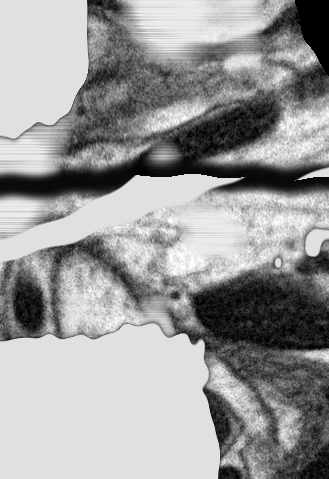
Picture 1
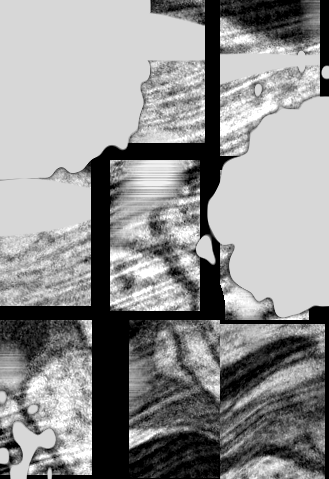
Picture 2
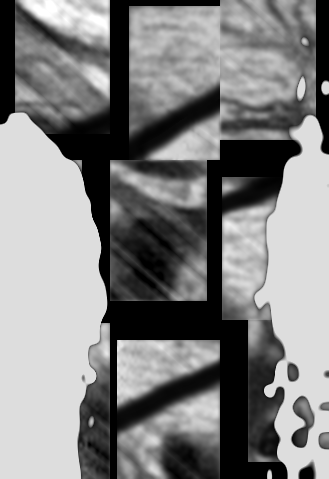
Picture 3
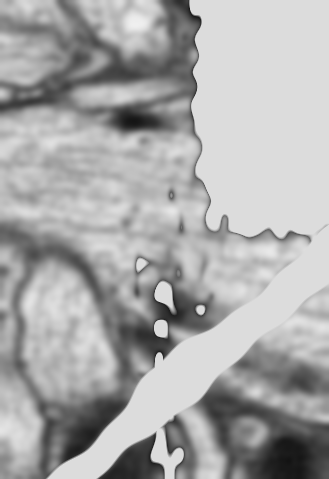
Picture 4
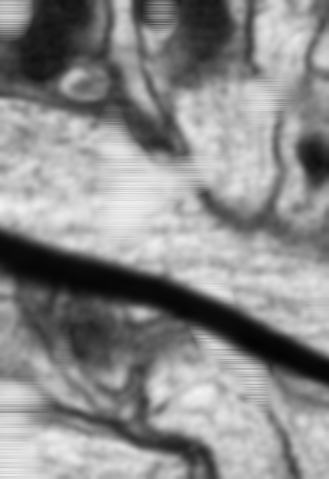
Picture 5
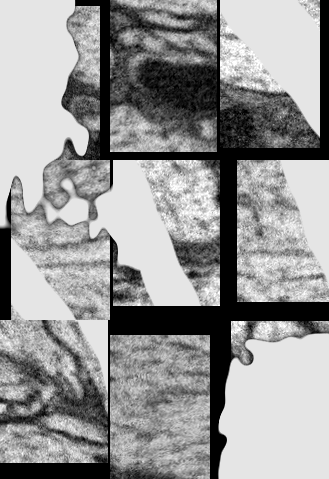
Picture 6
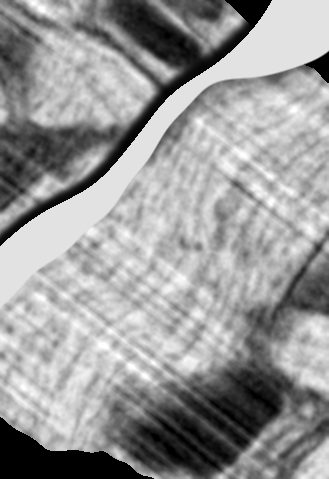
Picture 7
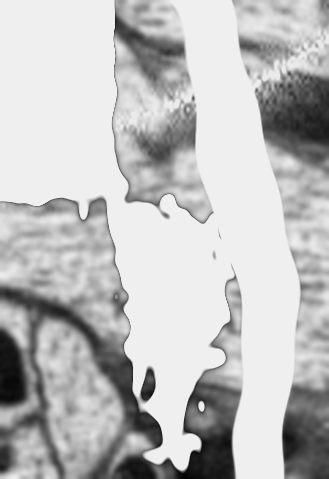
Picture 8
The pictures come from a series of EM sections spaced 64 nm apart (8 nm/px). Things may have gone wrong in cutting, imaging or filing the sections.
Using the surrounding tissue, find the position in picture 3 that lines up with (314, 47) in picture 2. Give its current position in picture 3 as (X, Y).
(203, 421)

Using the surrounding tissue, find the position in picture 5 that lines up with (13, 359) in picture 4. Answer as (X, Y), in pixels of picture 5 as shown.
(285, 115)

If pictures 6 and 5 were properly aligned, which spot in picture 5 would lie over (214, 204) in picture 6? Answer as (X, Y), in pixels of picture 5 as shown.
(152, 391)

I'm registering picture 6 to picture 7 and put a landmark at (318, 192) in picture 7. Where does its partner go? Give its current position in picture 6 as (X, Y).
(28, 456)

